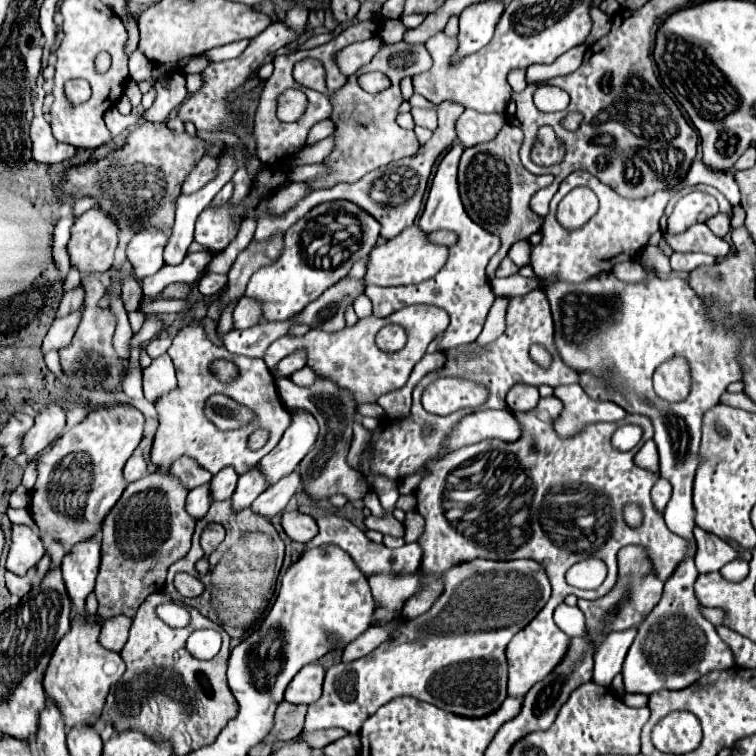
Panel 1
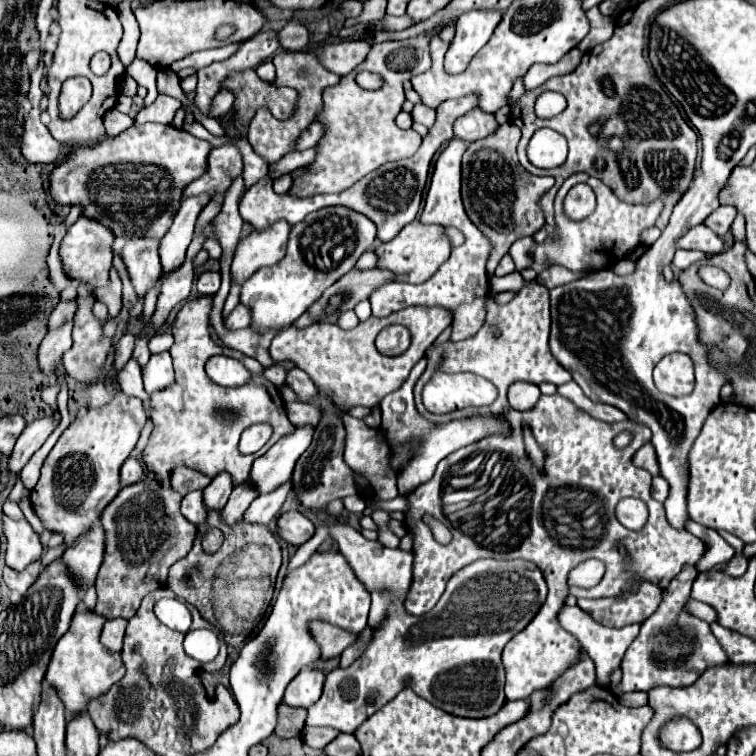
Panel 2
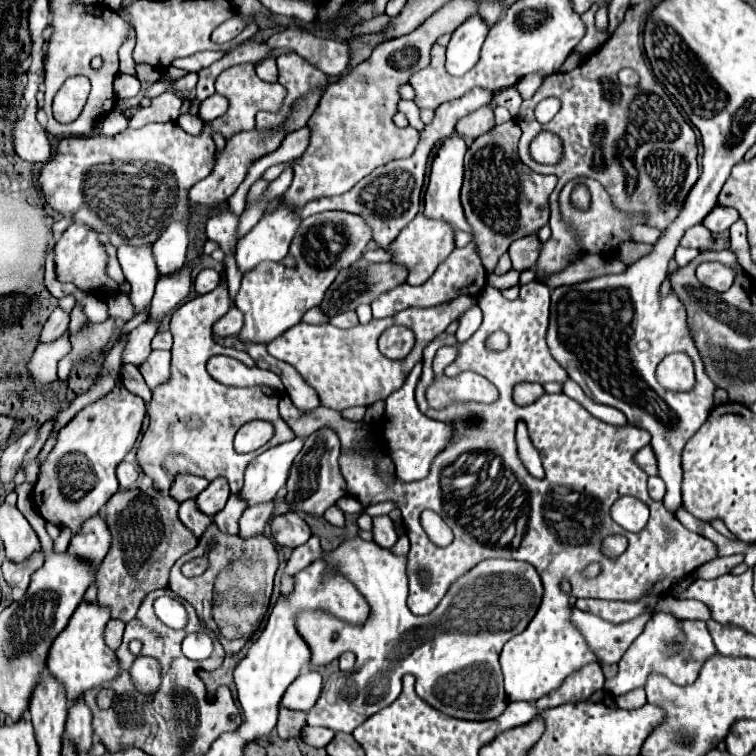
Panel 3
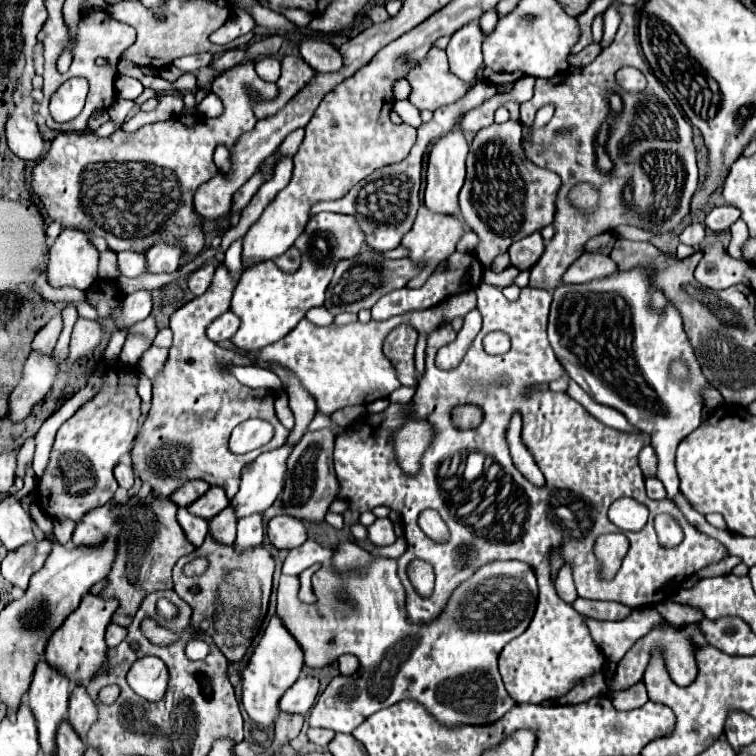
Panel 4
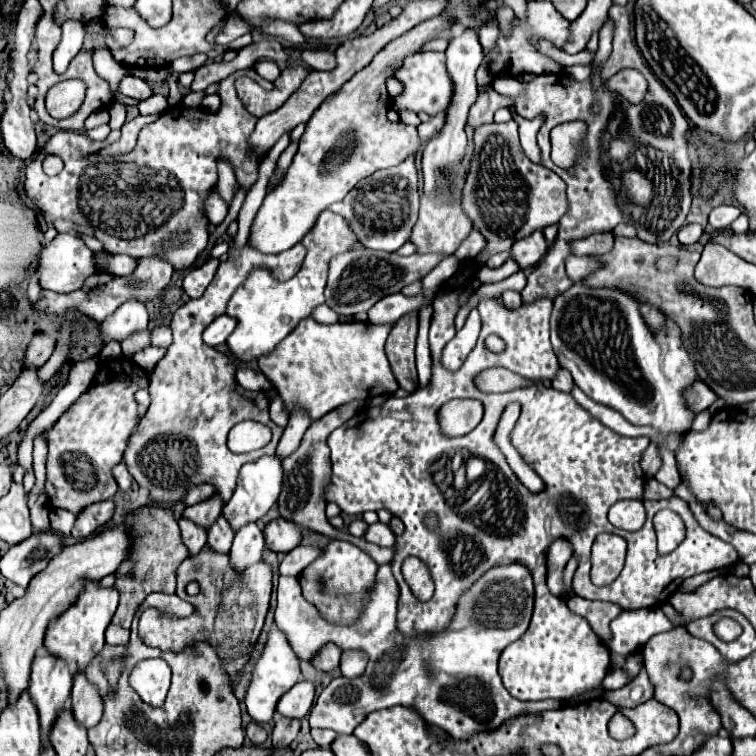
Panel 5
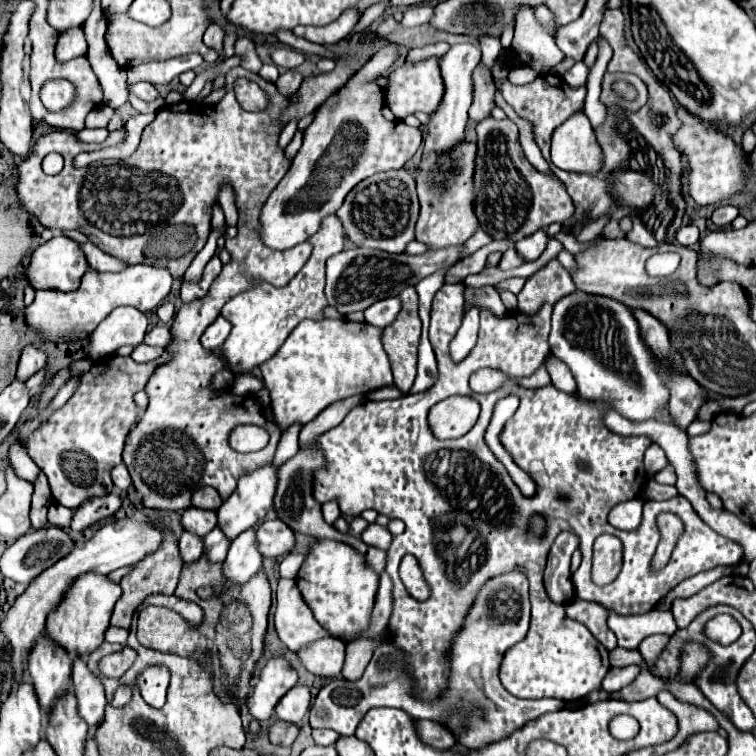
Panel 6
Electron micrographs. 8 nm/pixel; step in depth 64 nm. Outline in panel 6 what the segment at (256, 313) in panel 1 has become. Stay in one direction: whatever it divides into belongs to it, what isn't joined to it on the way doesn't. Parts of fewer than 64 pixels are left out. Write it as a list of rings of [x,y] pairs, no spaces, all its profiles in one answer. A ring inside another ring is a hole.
[[[218,316],[218,318],[204,330],[204,334],[202,334],[202,338],[200,338],[202,346],[204,346],[206,350],[216,350],[216,348],[220,348],[220,346],[224,344],[224,340],[228,338],[230,328],[232,328],[232,326],[228,324],[228,320],[224,320],[222,316]]]

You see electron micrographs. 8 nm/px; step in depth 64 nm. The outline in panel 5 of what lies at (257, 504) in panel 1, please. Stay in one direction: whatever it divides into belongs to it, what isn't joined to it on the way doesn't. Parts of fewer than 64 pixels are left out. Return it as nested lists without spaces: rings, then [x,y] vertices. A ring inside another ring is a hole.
[[[246,524],[244,528],[236,532],[232,548],[230,548],[232,570],[242,574],[246,568],[262,560],[262,550],[264,550],[262,530],[258,528],[258,524]]]

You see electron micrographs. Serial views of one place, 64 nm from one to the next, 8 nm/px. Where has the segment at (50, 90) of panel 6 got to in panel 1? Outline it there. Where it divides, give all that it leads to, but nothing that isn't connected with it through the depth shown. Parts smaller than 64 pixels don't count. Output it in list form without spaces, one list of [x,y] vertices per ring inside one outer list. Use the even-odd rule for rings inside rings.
[[[68,80],[64,84],[64,92],[66,92],[66,100],[74,106],[86,102],[92,94],[90,84],[86,80]]]

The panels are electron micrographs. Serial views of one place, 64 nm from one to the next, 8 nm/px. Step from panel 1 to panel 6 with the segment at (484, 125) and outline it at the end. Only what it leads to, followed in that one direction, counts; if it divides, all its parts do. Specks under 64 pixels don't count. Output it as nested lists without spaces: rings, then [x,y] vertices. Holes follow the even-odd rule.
[[[480,62],[475,68],[472,76],[474,82],[474,100],[470,106],[470,118],[480,122],[490,116],[494,104],[494,92],[496,88],[492,86],[492,76],[490,72]]]

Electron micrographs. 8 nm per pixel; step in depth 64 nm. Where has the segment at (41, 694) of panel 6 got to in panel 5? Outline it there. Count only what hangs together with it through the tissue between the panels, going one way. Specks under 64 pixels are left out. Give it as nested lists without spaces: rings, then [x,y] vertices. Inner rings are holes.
[[[44,648],[36,652],[30,672],[28,692],[38,708],[42,736],[46,738],[56,716],[66,706],[72,690],[72,674],[66,660],[60,660]]]

